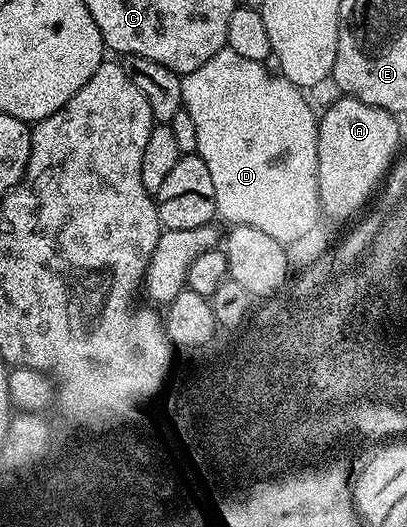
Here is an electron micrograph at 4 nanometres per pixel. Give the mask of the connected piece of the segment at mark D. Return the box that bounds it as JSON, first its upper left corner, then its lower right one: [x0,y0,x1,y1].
[182,50,321,245]

